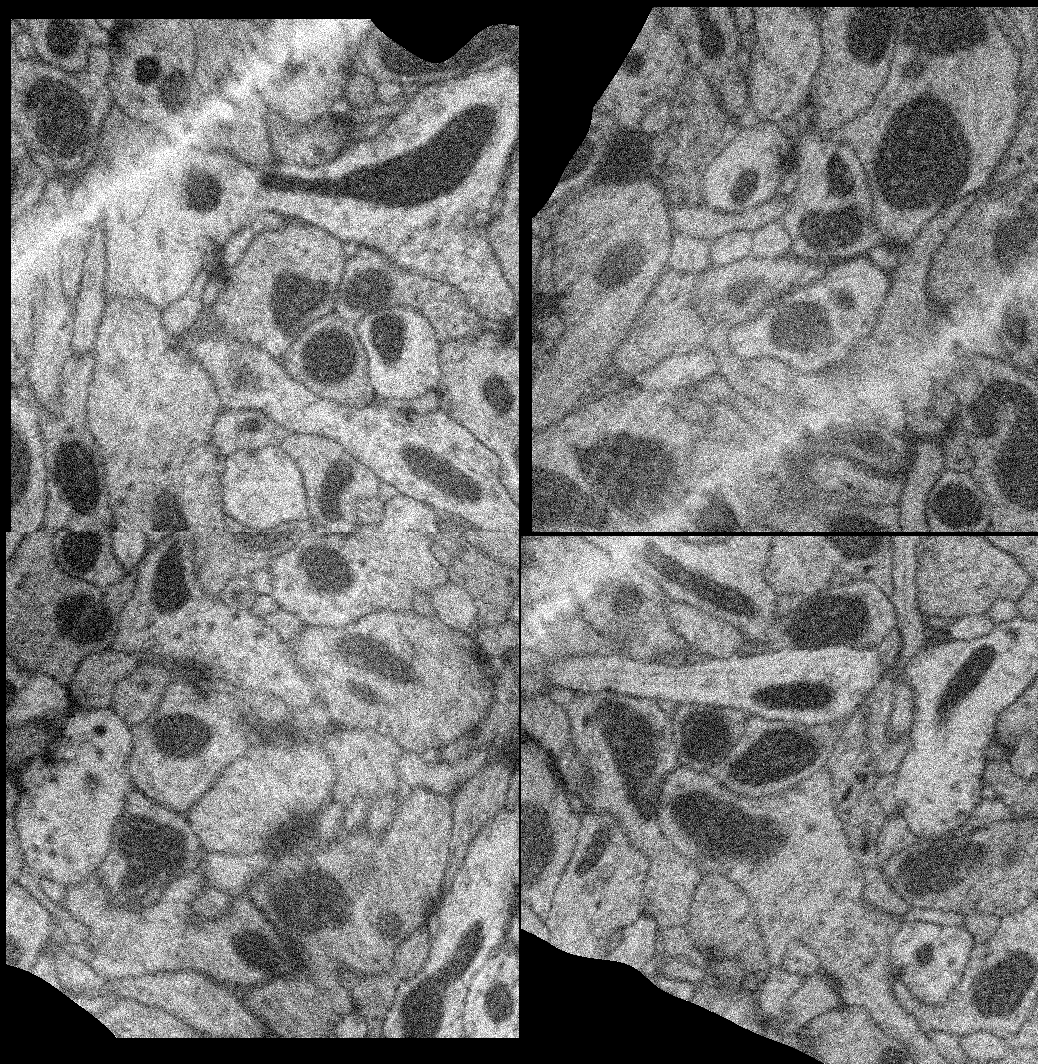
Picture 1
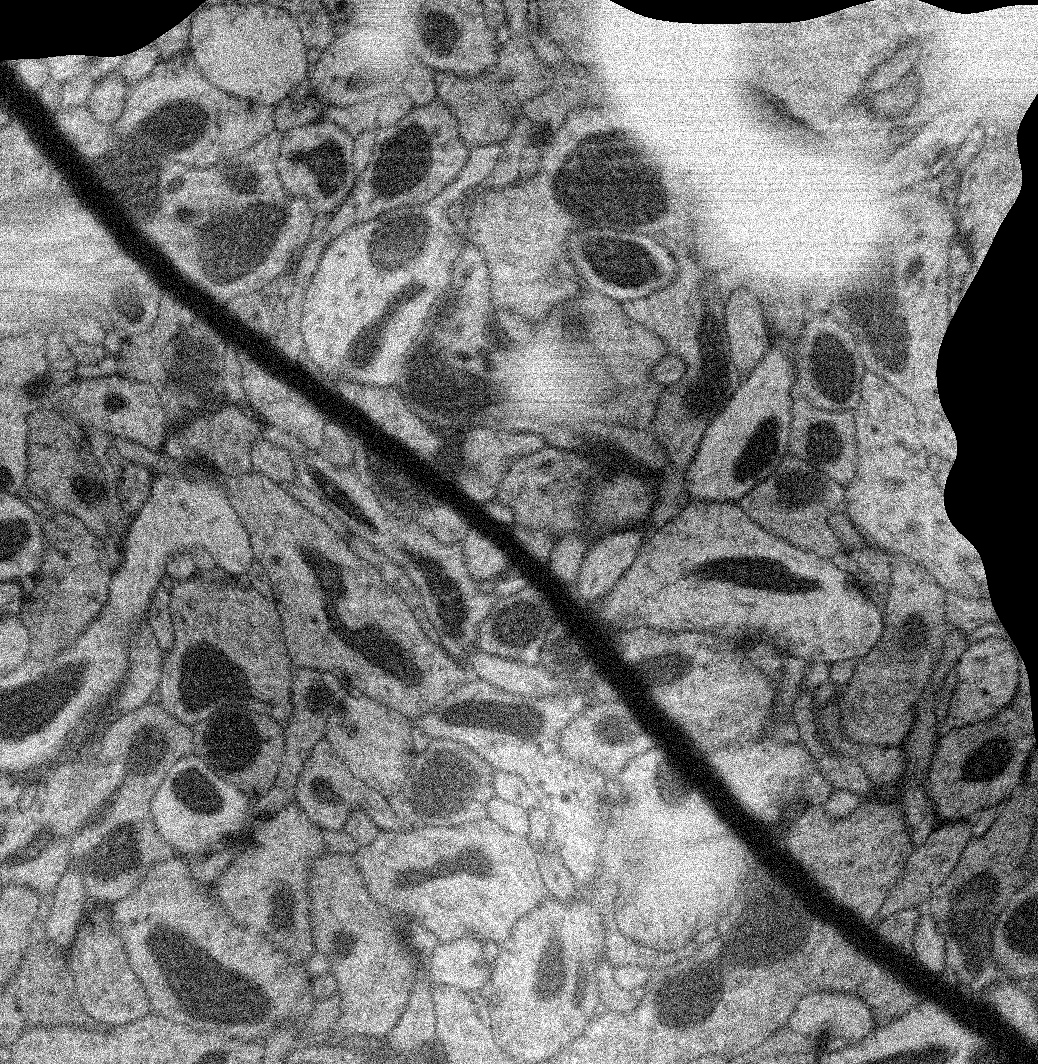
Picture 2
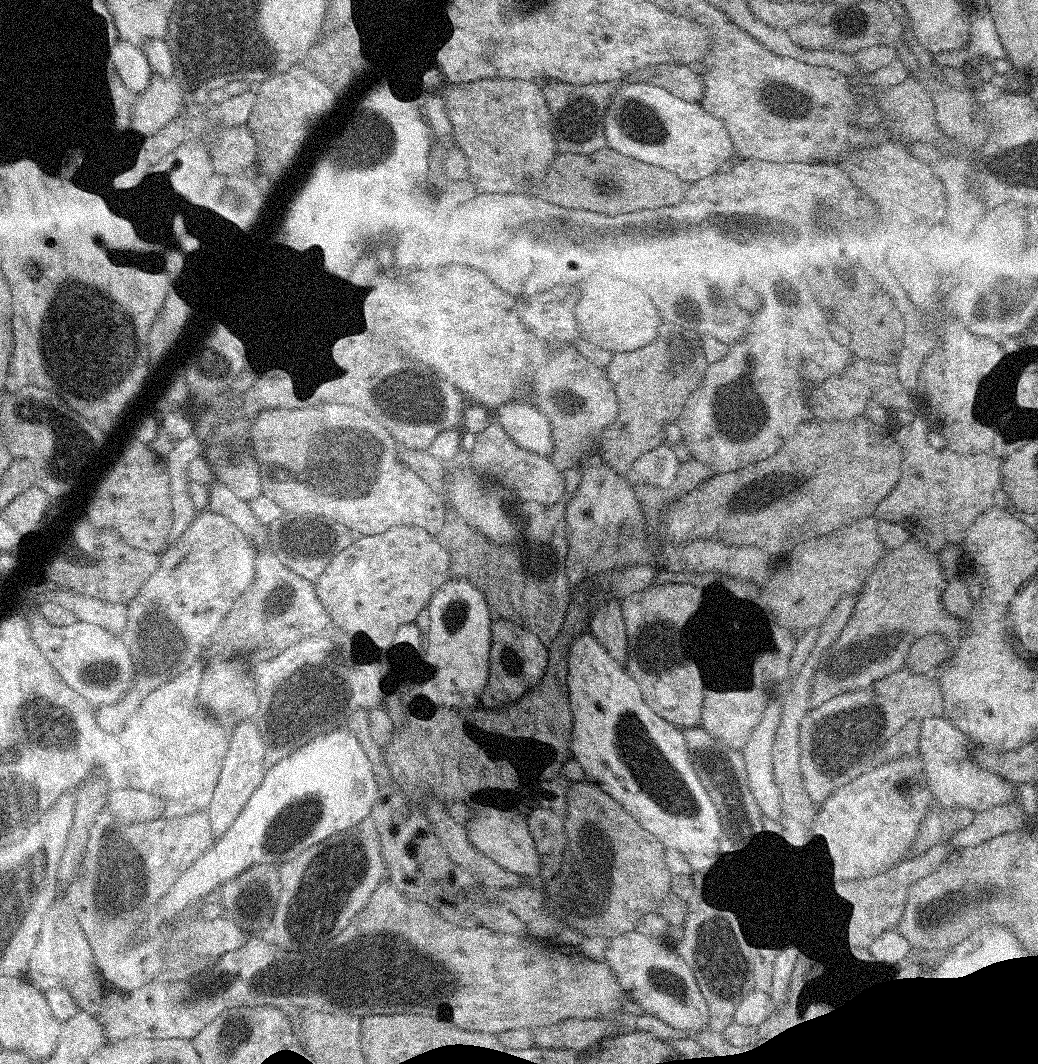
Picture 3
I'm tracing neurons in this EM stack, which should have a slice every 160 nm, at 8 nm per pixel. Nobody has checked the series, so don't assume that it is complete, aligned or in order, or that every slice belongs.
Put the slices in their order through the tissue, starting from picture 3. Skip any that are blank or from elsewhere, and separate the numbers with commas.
3, 1, 2

